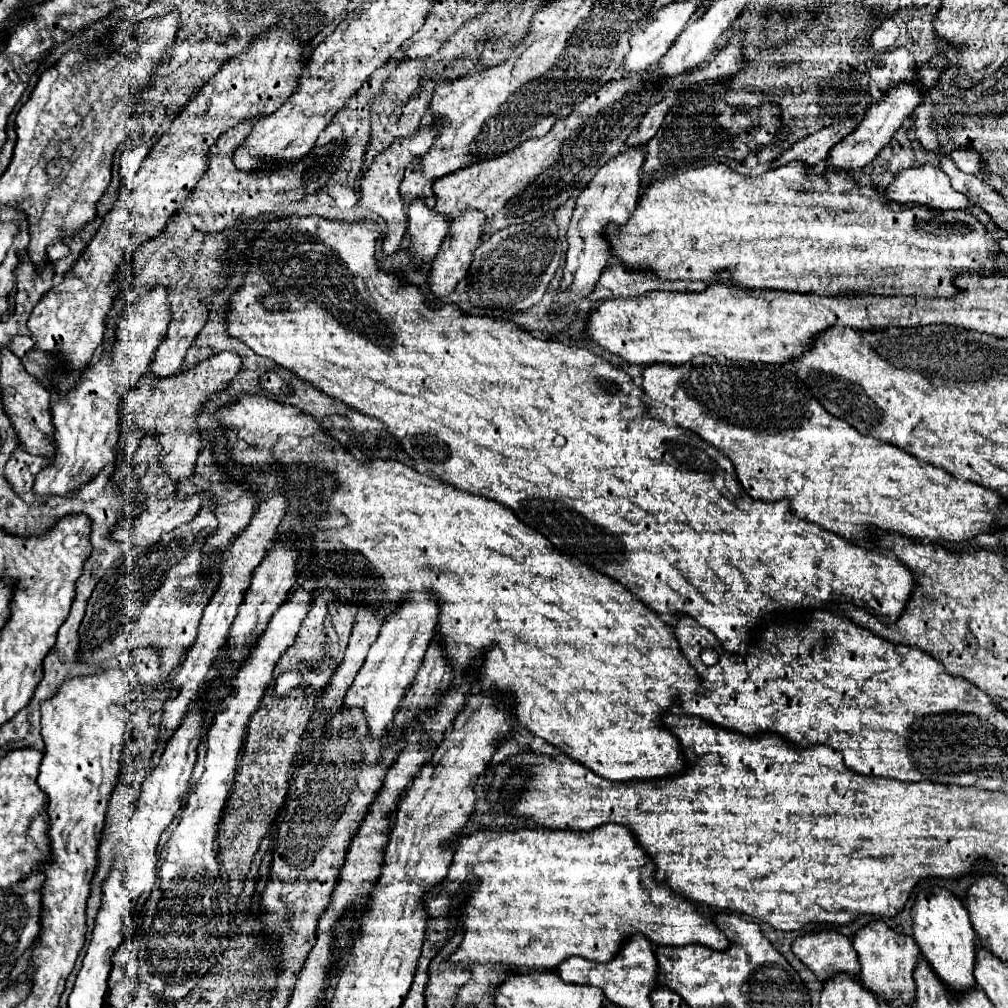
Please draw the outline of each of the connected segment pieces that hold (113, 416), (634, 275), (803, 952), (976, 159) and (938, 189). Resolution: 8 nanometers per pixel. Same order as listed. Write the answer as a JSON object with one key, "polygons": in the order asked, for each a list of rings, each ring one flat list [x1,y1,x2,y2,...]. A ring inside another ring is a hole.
{"polygons":[[[154,286,146,296,138,302,130,304,130,310,120,322,118,342,112,348,114,352,110,358,100,358,90,364,80,380,76,382,74,390,66,396,54,394,52,396,52,424,54,424,54,446,56,454,50,458,50,464,42,468,36,476,32,492,36,496,56,498,68,496,88,484,106,464,110,464,114,456,114,446,120,438,120,412,118,406,122,404,124,396,134,390,134,384,148,372,152,362,154,350,162,342,166,328,170,322,168,298,162,286]],[[610,264,602,270,602,276,586,300,600,302,608,298,632,298,650,290,676,290,676,292,700,292,710,282,684,282,684,280,660,280,650,272,630,272,622,264]],[[816,930,804,934,794,940,792,952,814,972,820,982,838,972,852,976,860,972,850,938,836,930]],[[956,148,956,150,950,152,950,158,954,160,954,164,956,164,962,172,968,172,968,174,980,174,982,162,980,162,980,156,978,156,974,150,968,150,968,148]],[[930,164,898,172,896,180,886,188,886,196,894,202,926,204,934,210,962,210,970,206,968,198,952,188,948,176]]]}

